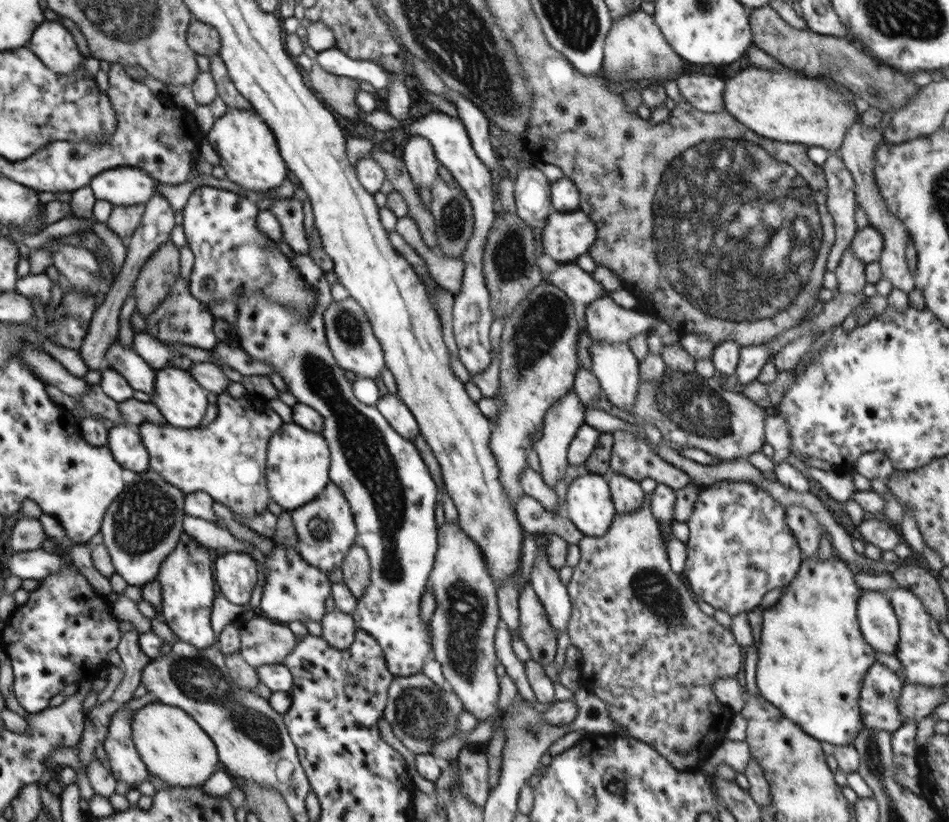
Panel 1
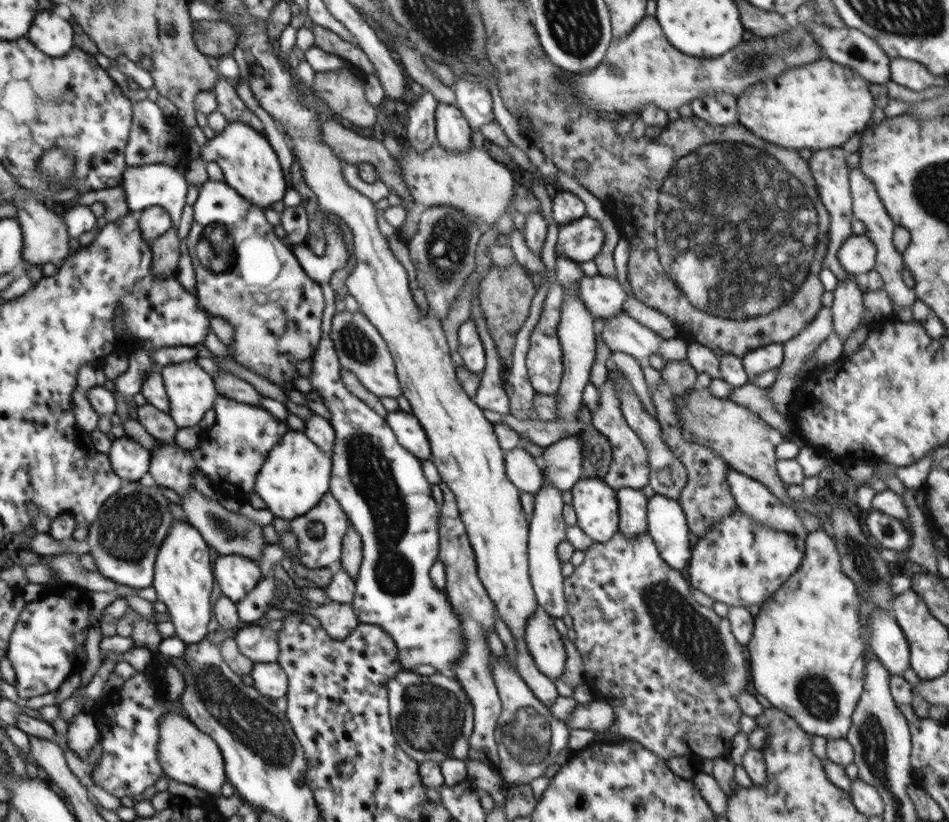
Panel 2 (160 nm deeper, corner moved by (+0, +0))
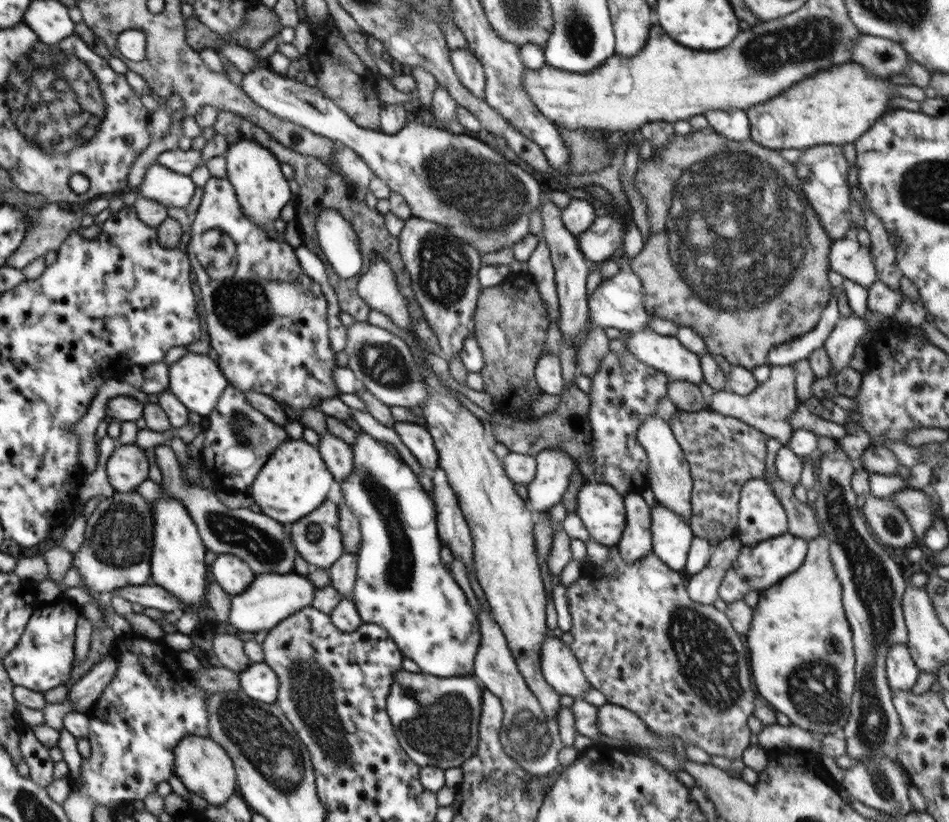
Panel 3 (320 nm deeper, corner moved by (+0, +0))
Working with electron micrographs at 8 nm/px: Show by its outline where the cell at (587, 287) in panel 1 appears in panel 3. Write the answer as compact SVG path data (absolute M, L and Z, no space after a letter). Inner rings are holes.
M623 266L616 275L603 279L595 292L587 298L591 320L605 329L618 328L626 333L648 329L650 314L645 307L644 294L641 280L630 268Z

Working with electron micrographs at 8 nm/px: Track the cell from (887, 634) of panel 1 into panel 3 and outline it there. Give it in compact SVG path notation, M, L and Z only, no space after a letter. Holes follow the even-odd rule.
M893 644L886 659L888 685L896 696L902 696L915 686L920 670L913 661L906 644Z

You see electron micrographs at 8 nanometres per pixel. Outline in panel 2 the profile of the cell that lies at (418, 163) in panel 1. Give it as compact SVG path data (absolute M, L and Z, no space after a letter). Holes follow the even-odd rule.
M426 89L422 92L422 96L416 99L409 110L406 141L416 152L424 152L437 142L435 110L439 103Z

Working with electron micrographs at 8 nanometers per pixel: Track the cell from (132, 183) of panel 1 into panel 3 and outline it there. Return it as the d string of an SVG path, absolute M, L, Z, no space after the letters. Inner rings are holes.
M157 162L149 166L147 171L140 175L140 177L139 186L124 193L124 205L126 207L133 207L136 200L138 200L138 196L144 196L146 200L154 200L154 202L158 202L158 204L162 204L166 208L183 209L190 205L190 201L194 196L195 184L189 176L178 174Z

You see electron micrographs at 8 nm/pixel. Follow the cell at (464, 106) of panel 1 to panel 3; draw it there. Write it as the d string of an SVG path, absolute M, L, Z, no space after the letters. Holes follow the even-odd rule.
M468 49L451 50L449 58L462 86L472 96L485 100L486 78L477 58Z

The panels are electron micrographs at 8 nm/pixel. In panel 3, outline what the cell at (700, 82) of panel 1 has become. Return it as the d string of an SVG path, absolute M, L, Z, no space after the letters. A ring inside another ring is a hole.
M728 108L726 110L709 110L703 116L713 131L738 142L751 139L750 122L748 122L746 113L742 109Z

